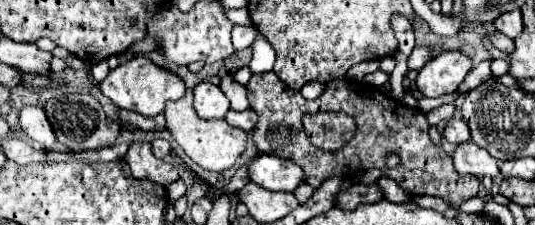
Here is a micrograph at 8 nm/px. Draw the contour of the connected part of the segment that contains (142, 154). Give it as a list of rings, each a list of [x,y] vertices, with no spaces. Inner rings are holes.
[[[132,142],[126,154],[126,162],[132,170],[132,176],[136,176],[138,180],[150,180],[162,186],[170,186],[180,178],[178,170],[172,164],[158,160],[152,154],[150,142]]]

